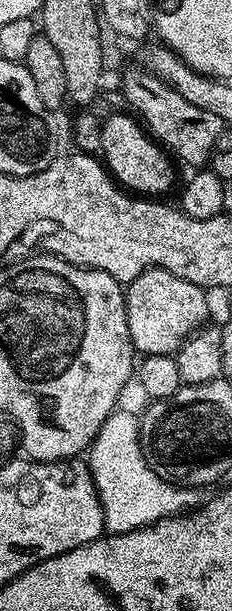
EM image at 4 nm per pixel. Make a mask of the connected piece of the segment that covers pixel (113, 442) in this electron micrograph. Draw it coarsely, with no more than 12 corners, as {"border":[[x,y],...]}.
{"border":[[111,412],[88,449],[110,534],[193,510],[199,489],[148,466],[139,417]]}

